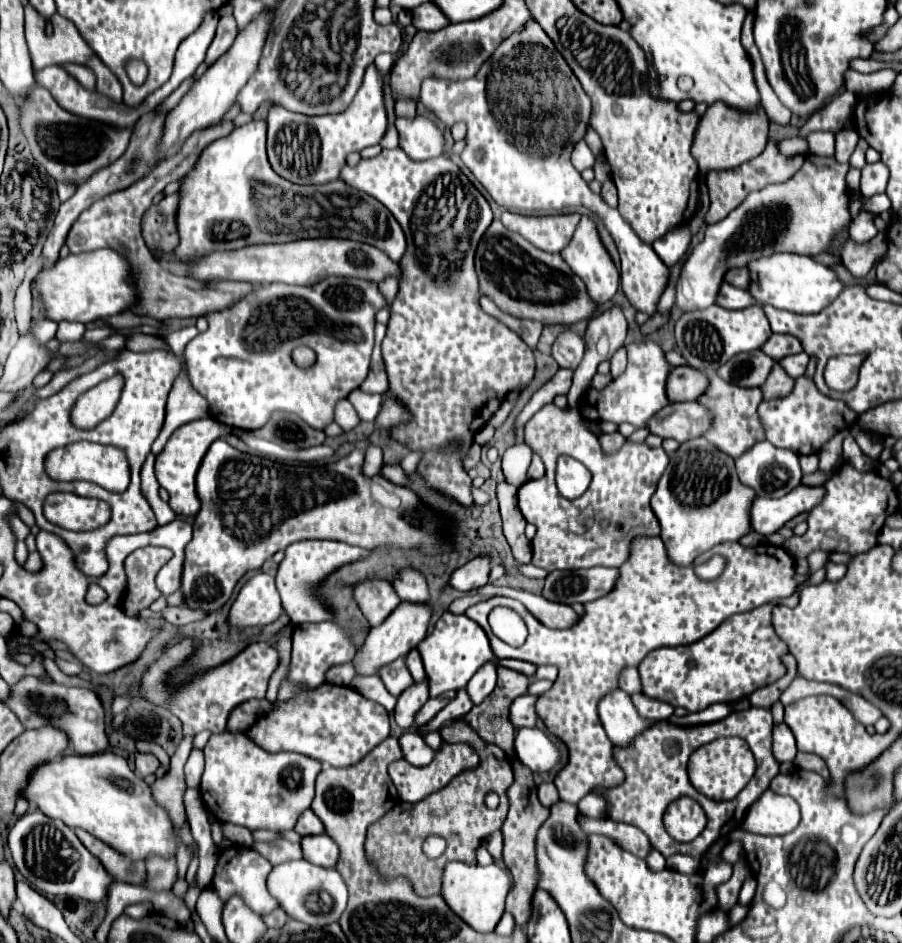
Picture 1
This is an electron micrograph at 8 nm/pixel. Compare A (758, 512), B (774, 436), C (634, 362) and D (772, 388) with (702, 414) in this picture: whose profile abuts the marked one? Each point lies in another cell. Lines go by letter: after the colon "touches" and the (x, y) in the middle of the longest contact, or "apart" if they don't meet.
A: apart
B: apart
C: touches (655, 413)
D: apart

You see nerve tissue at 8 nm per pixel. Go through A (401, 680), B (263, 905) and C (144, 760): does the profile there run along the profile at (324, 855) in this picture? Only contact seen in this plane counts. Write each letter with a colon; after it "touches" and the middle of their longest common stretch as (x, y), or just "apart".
A: apart
B: apart
C: apart

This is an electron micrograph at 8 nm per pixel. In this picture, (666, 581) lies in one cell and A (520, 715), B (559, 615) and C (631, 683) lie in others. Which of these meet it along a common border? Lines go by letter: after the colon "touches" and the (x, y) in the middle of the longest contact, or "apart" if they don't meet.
A: touches (535, 707)
B: touches (534, 615)
C: touches (621, 672)

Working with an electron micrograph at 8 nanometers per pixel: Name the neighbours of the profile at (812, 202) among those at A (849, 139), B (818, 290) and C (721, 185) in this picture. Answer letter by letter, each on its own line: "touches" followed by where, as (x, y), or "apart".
A: touches (838, 161)
B: touches (778, 252)
C: touches (757, 190)

